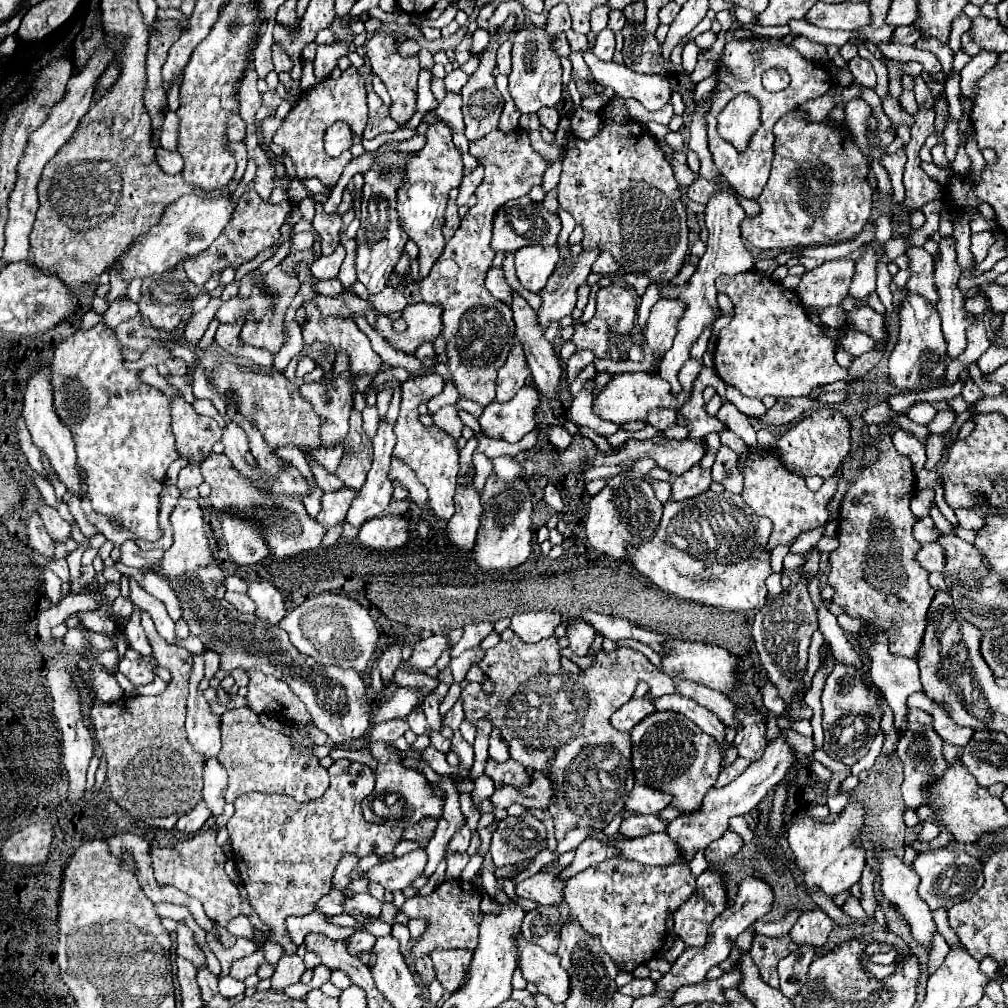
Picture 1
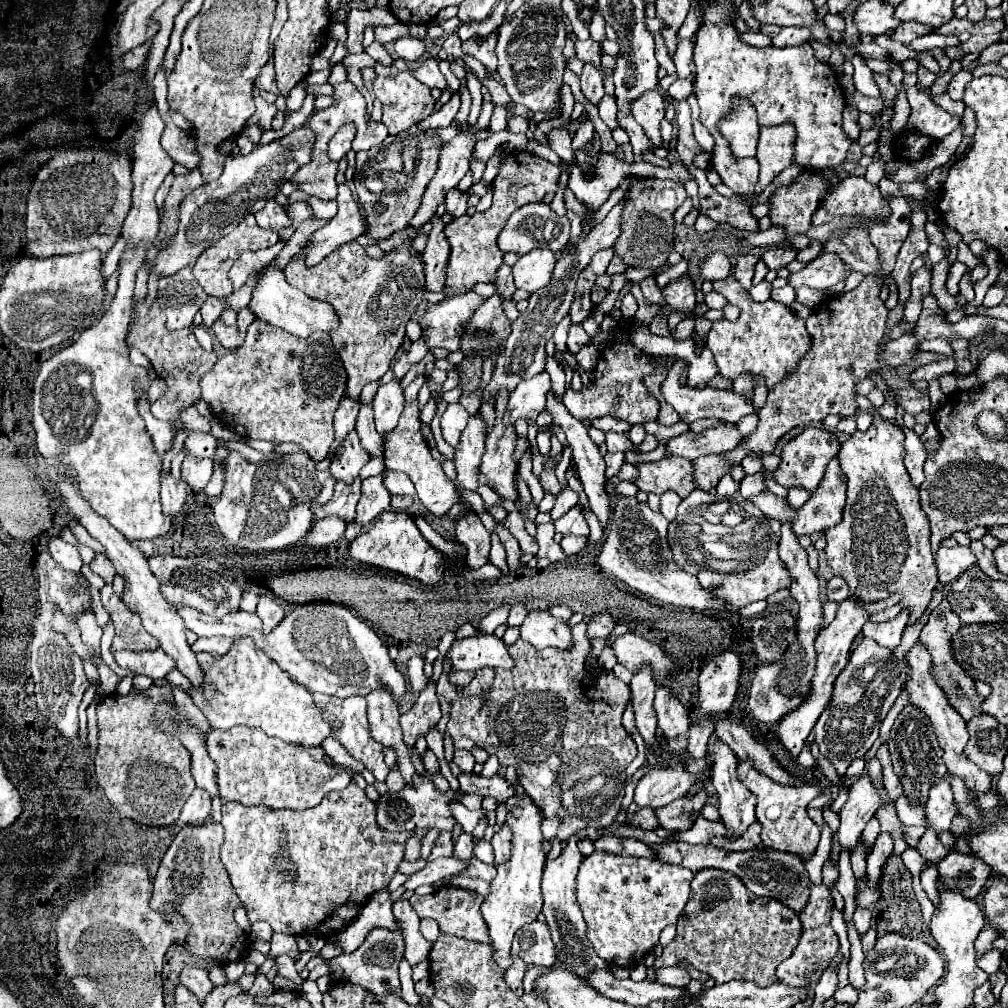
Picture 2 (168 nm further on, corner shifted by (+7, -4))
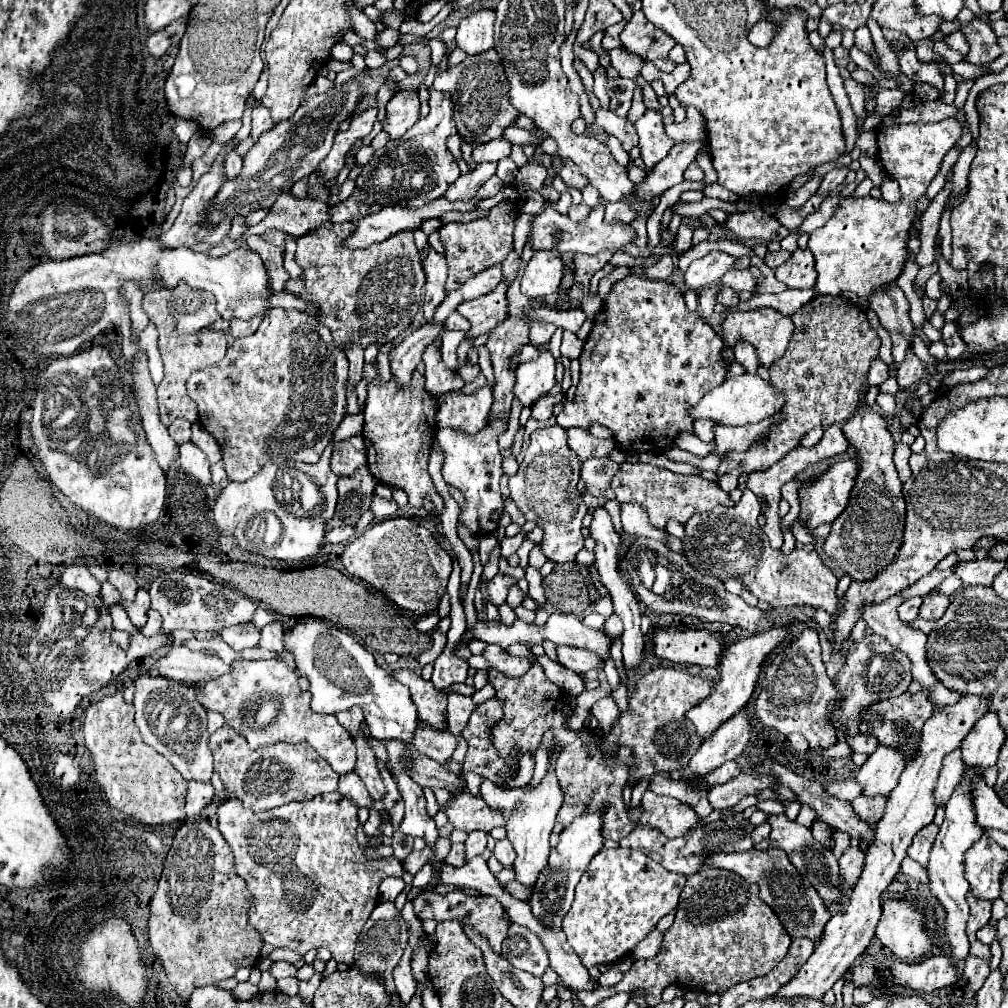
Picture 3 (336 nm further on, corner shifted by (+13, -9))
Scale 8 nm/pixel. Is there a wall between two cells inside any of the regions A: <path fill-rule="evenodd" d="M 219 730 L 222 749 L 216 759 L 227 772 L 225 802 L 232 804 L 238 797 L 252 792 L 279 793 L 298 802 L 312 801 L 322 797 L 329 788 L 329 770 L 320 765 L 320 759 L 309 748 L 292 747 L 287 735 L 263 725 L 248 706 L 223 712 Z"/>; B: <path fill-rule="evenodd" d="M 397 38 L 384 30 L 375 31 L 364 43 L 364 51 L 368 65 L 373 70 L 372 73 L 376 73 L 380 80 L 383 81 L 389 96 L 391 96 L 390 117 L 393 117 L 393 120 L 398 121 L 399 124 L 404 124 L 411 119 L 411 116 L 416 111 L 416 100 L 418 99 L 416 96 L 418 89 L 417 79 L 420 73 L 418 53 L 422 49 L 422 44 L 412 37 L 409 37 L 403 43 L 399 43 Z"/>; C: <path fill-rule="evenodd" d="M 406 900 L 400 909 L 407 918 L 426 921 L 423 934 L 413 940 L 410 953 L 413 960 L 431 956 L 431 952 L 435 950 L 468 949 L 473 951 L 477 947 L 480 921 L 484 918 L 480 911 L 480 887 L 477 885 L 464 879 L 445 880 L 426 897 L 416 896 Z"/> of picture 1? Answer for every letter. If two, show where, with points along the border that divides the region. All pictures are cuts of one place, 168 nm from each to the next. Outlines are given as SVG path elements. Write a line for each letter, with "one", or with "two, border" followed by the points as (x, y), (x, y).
A: one
B: two, border (402, 43), (398, 48), (398, 52), (402, 56), (417, 55)
C: one

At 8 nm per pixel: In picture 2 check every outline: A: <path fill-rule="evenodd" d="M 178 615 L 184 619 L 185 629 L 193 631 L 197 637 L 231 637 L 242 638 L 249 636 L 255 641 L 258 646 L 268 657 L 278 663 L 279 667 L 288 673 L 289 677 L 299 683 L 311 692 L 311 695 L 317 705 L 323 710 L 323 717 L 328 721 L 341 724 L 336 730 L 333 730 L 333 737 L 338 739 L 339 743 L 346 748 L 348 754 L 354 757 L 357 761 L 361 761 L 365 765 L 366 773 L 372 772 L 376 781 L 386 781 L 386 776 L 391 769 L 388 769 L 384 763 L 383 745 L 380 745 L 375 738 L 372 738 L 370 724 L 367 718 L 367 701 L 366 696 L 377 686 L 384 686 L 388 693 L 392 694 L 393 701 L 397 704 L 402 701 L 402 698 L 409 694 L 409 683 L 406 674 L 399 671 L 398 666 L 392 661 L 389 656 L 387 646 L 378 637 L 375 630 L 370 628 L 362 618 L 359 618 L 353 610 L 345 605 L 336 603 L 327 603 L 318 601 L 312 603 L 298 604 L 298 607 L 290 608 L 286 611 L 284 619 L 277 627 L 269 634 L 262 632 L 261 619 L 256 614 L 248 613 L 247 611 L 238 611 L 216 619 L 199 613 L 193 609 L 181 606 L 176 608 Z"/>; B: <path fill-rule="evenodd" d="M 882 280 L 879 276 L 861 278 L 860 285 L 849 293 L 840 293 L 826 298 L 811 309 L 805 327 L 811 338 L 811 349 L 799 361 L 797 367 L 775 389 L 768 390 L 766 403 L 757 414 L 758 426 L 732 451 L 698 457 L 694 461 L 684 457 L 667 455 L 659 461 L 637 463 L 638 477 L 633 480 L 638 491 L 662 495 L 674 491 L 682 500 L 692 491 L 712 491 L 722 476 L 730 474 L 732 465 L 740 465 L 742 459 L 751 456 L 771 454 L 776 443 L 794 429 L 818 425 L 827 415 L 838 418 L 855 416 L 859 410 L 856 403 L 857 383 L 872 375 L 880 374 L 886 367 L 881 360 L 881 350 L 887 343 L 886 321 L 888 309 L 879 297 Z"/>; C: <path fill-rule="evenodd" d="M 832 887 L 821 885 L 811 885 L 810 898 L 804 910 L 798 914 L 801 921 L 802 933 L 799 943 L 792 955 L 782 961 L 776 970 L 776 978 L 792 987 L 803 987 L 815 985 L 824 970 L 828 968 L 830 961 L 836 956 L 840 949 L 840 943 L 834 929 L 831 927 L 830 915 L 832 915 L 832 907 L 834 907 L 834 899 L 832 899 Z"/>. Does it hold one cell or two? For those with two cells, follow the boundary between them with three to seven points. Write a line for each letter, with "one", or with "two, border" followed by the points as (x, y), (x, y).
A: two, border (311, 693), (322, 692), (339, 697), (360, 695), (365, 698)
B: two, border (693, 461), (692, 479), (698, 488)
C: two, border (829, 924), (815, 926), (802, 928)

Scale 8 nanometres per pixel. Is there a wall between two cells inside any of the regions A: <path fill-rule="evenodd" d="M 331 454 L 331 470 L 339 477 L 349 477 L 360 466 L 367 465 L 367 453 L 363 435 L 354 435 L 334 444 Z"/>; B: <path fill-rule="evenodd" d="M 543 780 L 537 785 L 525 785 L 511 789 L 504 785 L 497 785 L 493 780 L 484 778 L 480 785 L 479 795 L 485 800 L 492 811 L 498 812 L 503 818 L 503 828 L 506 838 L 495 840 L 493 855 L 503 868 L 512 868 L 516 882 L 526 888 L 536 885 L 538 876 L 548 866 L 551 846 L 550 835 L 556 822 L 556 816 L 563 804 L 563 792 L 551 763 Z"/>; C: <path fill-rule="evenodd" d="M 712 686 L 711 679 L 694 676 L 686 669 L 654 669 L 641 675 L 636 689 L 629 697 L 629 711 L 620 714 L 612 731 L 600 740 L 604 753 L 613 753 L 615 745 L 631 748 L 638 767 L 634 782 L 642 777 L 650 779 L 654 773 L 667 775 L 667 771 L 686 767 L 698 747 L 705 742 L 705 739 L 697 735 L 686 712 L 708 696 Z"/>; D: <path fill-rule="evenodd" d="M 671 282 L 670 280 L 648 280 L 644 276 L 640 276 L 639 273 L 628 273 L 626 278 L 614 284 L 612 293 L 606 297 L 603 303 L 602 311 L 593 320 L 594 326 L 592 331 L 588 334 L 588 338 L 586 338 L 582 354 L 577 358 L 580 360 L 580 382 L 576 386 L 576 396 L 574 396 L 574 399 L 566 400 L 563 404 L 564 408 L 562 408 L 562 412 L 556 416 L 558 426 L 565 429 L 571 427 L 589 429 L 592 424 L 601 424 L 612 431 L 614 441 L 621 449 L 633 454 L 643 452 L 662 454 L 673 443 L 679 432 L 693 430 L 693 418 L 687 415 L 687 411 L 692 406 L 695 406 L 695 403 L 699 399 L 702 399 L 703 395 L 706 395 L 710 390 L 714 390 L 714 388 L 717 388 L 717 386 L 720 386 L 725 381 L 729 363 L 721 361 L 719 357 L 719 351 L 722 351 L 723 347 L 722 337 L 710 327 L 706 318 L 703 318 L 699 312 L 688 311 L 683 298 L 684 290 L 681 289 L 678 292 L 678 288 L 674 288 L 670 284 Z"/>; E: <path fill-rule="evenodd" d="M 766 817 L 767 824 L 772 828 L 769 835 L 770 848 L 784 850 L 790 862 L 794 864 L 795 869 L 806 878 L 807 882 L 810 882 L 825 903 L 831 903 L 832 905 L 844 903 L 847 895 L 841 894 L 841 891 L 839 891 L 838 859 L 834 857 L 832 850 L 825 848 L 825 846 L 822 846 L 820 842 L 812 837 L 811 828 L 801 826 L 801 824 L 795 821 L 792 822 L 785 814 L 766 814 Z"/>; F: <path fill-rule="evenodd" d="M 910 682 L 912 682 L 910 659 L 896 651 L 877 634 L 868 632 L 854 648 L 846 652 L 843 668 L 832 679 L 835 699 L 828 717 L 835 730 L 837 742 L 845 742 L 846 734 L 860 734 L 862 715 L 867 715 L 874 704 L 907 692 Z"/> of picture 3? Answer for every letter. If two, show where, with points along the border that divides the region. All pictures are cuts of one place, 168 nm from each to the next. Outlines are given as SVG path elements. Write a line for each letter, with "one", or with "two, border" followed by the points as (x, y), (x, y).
A: one
B: two, border (506, 838), (514, 851), (511, 867)
C: one
D: one
E: one
F: one

